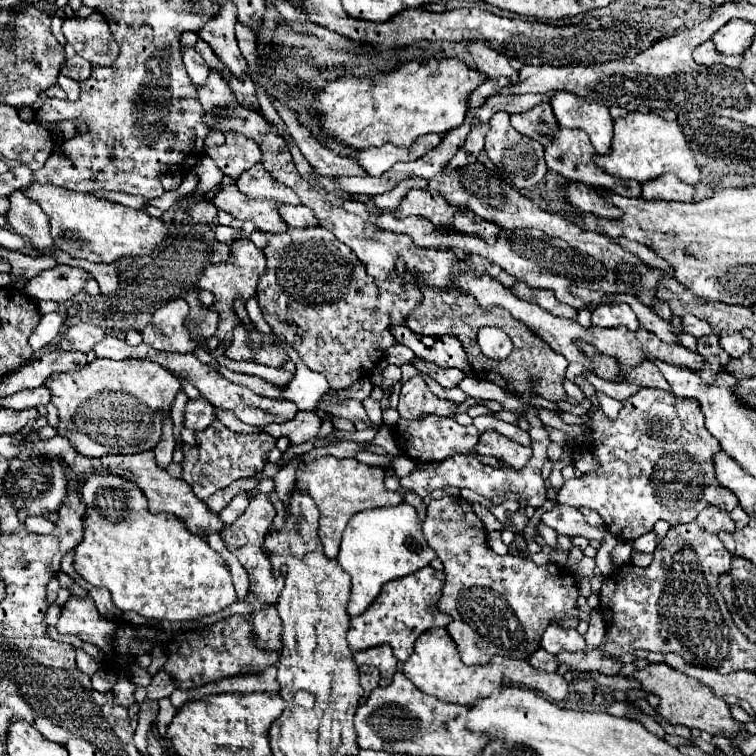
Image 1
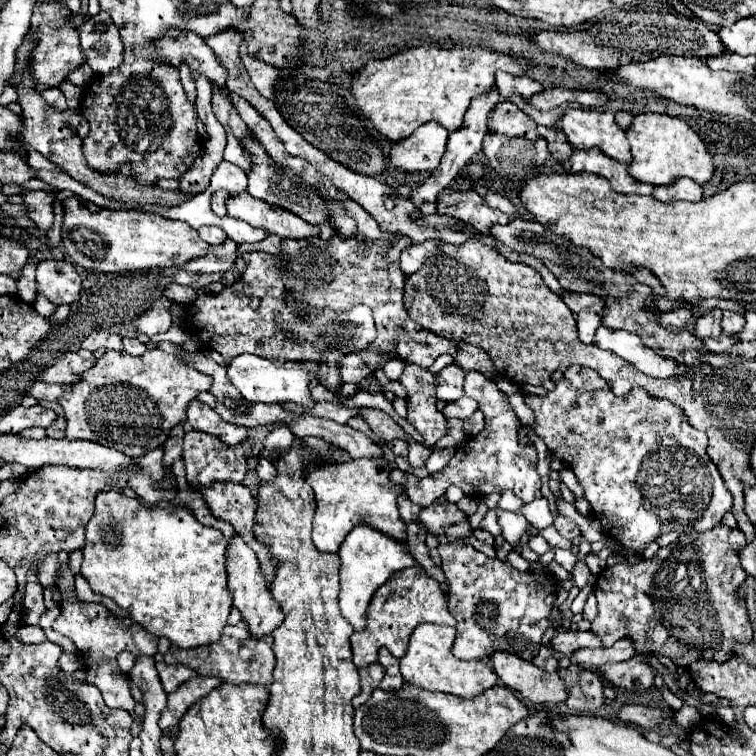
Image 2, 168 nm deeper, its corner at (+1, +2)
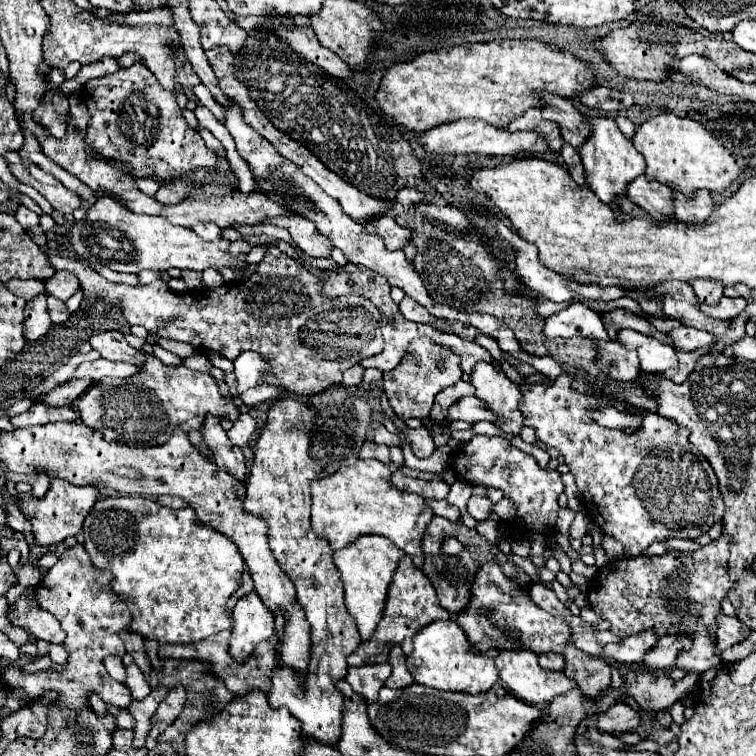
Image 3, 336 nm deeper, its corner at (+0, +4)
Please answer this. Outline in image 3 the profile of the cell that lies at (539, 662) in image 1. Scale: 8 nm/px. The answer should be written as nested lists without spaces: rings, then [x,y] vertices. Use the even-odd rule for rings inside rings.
[[[544,653],[540,655],[540,667],[550,671],[564,671],[564,657],[560,653]]]

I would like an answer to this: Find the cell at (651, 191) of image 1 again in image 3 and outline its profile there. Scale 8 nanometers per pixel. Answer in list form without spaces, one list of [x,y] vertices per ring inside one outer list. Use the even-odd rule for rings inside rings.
[[[706,189],[696,191],[694,197],[686,197],[680,191],[674,191],[674,207],[676,219],[682,223],[702,223],[714,211],[712,195]]]

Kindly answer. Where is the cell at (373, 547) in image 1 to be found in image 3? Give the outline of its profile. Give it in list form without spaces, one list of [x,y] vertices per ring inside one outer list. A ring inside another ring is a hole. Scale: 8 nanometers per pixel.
[[[364,535],[358,537],[352,545],[334,551],[334,563],[342,573],[344,591],[346,591],[346,607],[350,615],[356,619],[362,641],[370,641],[378,621],[382,619],[382,609],[386,605],[388,585],[398,567],[398,561],[404,557],[404,551],[398,549],[390,539],[380,535]]]

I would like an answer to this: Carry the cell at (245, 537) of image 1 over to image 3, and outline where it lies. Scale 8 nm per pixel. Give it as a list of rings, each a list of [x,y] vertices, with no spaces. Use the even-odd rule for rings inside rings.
[[[256,593],[242,597],[234,611],[234,629],[230,635],[228,653],[234,661],[248,661],[260,641],[266,641],[274,635],[274,613],[260,601]]]

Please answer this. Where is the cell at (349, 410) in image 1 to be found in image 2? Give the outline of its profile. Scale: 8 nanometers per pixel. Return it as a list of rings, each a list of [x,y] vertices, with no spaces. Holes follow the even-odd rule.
[[[361,407],[359,409],[359,417],[363,417],[365,423],[371,427],[371,431],[375,435],[379,435],[381,439],[385,439],[385,441],[391,441],[391,439],[407,439],[407,433],[387,413],[383,413],[379,409]]]

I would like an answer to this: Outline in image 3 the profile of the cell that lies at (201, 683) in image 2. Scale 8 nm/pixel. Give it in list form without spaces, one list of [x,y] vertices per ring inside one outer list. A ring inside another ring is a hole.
[[[182,685],[174,687],[158,705],[154,717],[152,717],[152,729],[148,733],[148,739],[146,739],[146,749],[152,749],[156,745],[156,739],[158,735],[176,721],[178,713],[182,711],[182,705],[186,701],[186,691],[182,689]]]

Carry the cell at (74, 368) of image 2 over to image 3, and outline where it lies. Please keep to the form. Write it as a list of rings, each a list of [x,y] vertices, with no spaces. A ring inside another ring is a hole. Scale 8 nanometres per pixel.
[[[98,359],[98,361],[92,361],[92,363],[82,363],[74,371],[74,377],[92,377],[96,381],[102,381],[106,377],[130,377],[134,373],[138,373],[138,365]]]

